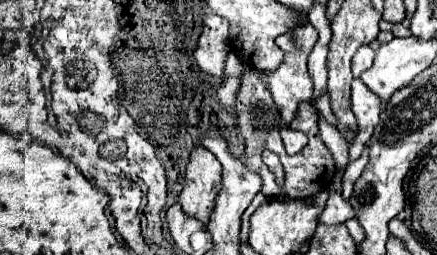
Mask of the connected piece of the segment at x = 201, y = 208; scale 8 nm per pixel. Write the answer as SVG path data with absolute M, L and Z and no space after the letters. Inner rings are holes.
M200 146L190 154L190 164L186 168L186 184L180 192L178 202L190 218L208 224L218 190L222 190L222 166L212 152Z

